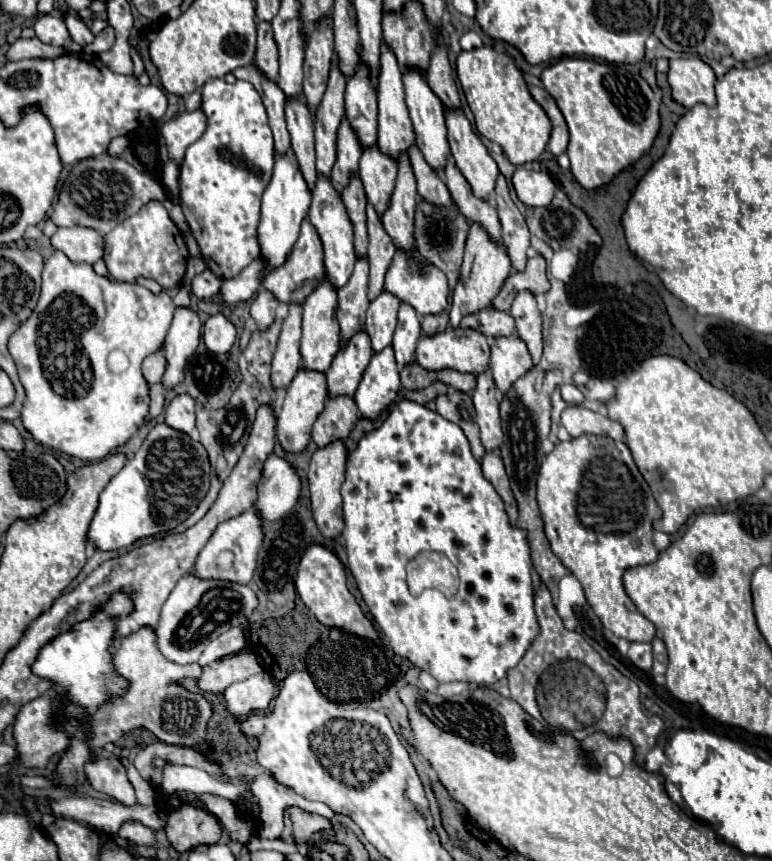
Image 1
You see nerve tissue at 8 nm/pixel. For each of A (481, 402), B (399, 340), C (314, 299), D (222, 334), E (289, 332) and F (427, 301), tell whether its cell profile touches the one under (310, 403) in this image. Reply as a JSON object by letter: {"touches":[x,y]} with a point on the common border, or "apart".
{"A":"apart","B":"apart","C":{"touches":[313,368]},"D":"apart","E":{"touches":[294,375]},"F":"apart"}

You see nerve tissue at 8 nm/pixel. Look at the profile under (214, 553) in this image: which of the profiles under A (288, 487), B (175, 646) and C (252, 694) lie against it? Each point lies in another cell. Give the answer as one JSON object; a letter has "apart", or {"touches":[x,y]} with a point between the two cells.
{"A":{"touches":[259,514]},"B":{"touches":[219,579]},"C":"apart"}

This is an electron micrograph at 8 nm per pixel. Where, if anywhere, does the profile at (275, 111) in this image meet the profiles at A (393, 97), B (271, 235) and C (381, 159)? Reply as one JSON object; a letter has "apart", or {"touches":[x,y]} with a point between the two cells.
{"A":"apart","B":{"touches":[282,152]},"C":"apart"}

